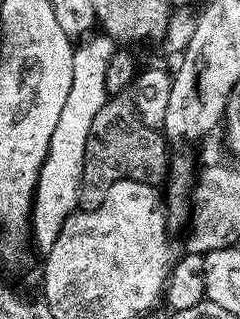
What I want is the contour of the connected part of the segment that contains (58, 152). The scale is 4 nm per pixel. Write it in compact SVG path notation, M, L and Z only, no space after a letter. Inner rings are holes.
M84 37L73 56L73 82L69 84L69 94L65 96L57 126L53 128L49 152L39 173L38 188L32 202L31 238L34 247L36 244L43 254L52 250L65 220L78 209L89 128L93 128L93 119L97 117L97 112L101 112L109 97L105 88L105 68L109 68L109 60L115 54L117 43L114 38L95 37Z

